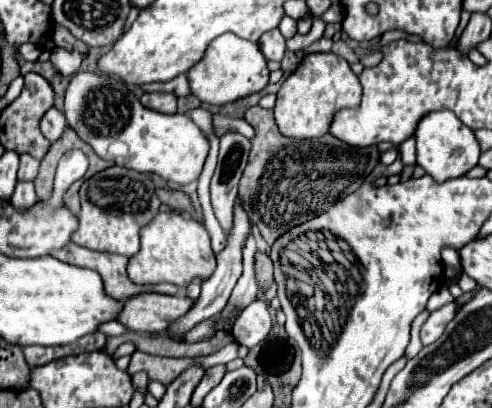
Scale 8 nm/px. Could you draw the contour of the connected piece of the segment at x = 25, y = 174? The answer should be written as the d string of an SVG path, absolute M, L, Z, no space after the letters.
M20 156L20 170L18 170L18 180L26 182L26 180L34 180L38 174L38 160L32 160L32 156Z

